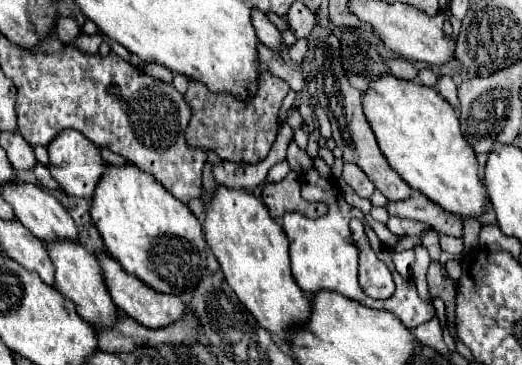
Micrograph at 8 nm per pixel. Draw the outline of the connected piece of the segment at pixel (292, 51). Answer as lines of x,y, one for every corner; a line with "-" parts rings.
297,40
297,42
289,48
289,56
291,56
291,60
293,60
297,66
303,62
303,58
305,58
305,54
307,54
307,48
309,48
309,42
307,42
307,40

